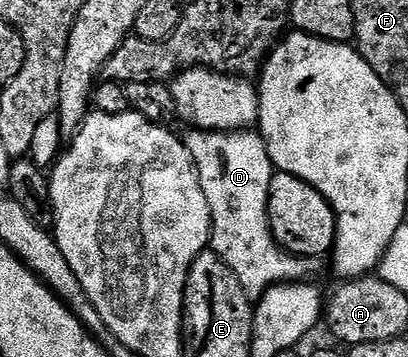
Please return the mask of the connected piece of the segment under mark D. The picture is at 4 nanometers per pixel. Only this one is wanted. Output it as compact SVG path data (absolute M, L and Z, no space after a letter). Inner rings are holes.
M192 129L189 137L183 142L190 151L194 163L198 167L198 175L202 183L202 191L206 191L206 203L210 203L212 216L212 236L210 238L211 252L217 253L234 271L238 283L242 283L242 291L250 299L259 299L267 289L285 283L304 283L320 269L321 258L297 257L288 252L272 237L272 228L268 222L268 196L274 166L264 138L256 131L233 131L230 133L214 133L211 129Z

